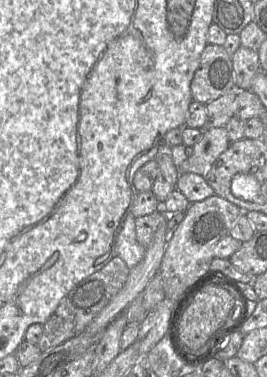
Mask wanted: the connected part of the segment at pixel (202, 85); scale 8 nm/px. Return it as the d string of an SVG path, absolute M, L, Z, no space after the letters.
M206 45L190 88L193 100L203 104L236 89L232 60L223 45Z

